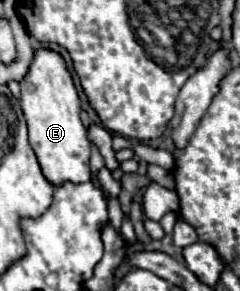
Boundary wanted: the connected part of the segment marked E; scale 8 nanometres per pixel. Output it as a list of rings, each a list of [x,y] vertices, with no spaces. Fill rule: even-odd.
[[[42,48],[36,52],[26,78],[20,82],[22,88],[22,112],[28,122],[30,146],[42,166],[44,178],[52,186],[64,182],[82,184],[90,180],[90,140],[80,120],[80,98],[74,88],[72,76],[60,54]]]

